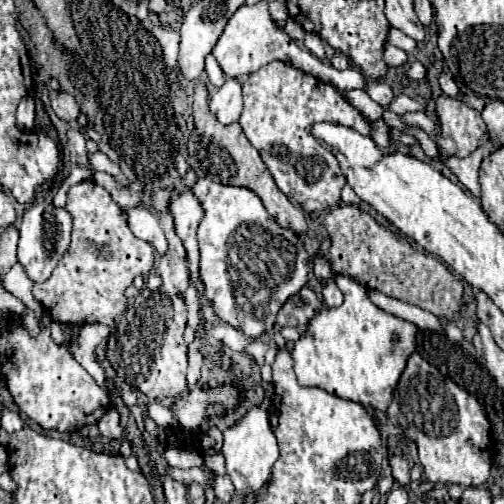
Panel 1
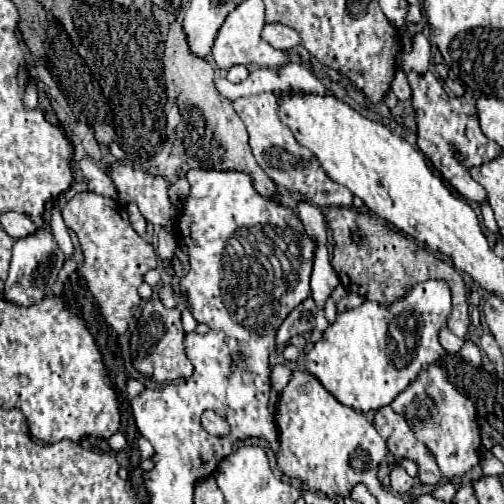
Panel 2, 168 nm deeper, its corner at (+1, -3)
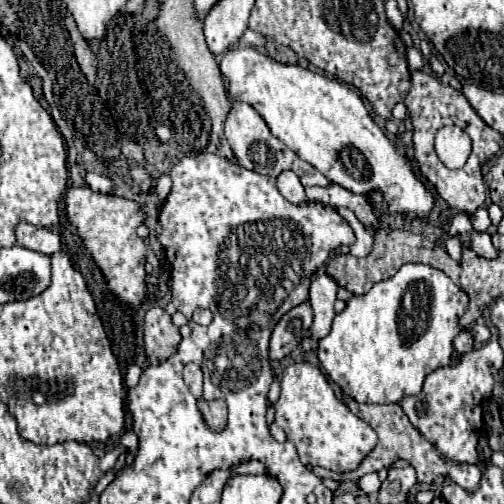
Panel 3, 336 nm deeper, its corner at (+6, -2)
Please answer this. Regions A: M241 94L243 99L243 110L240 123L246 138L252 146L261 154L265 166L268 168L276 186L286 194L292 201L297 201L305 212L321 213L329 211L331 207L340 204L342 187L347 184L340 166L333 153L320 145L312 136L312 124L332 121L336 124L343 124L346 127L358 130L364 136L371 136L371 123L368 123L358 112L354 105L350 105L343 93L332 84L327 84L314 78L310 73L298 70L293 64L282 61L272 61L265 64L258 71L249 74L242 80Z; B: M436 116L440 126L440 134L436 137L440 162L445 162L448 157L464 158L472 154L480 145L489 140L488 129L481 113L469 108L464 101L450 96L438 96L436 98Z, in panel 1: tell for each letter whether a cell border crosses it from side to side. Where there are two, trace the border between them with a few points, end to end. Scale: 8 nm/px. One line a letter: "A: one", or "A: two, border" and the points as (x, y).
A: one
B: one

